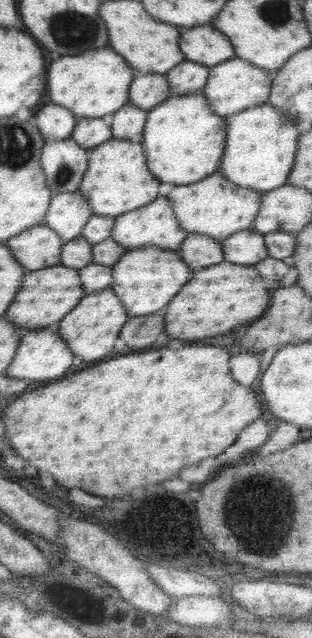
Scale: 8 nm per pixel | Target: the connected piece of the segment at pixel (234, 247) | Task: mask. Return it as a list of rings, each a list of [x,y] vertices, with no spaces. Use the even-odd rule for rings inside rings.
[[[251,229],[235,232],[220,243],[226,261],[233,264],[254,266],[269,257],[264,235]]]

